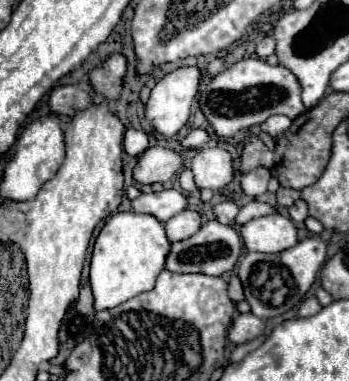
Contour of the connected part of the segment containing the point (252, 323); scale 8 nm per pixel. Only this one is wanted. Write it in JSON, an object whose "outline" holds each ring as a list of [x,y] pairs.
{"outline":[[[240,313],[234,321],[232,321],[232,327],[228,329],[228,339],[236,345],[240,343],[246,343],[246,341],[252,341],[256,337],[260,337],[264,333],[264,321],[252,313]]]}

